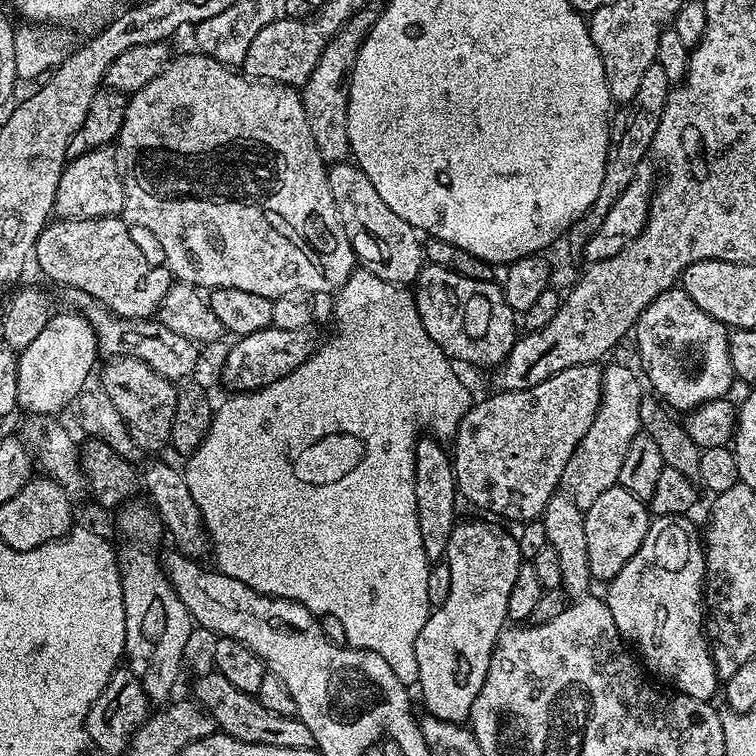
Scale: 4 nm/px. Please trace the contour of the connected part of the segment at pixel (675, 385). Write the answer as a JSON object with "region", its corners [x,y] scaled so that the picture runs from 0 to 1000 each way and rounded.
{"region":[[[903,380],[870,389],[870,394],[854,405],[839,435],[851,496],[854,503],[857,496],[861,517],[889,542],[914,542],[925,534],[962,525],[971,509],[964,443],[959,430],[939,421],[934,410],[918,405]]]}

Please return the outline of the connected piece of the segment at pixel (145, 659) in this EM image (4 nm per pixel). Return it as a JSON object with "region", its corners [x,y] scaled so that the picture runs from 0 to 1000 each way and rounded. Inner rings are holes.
{"region":[[[165,665],[157,673],[159,684],[153,688],[160,706],[169,713],[169,720],[156,725],[161,770],[159,790],[167,807],[167,884],[183,896],[197,927],[221,927],[229,919],[228,909],[238,894],[246,844],[251,844],[257,827],[246,802],[241,802],[241,791],[230,786],[230,775],[225,775],[220,765],[213,737],[201,731],[206,713],[218,708],[217,693],[206,681],[205,672],[194,665],[177,665]]]}

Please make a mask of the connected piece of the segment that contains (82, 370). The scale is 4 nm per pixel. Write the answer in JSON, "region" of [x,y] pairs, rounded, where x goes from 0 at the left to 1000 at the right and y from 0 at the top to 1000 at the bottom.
{"region":[[[94,410],[75,411],[50,440],[50,447],[24,467],[22,541],[33,540],[44,552],[73,552],[85,538],[94,536],[112,517],[122,485],[130,478],[127,443],[116,422]]]}

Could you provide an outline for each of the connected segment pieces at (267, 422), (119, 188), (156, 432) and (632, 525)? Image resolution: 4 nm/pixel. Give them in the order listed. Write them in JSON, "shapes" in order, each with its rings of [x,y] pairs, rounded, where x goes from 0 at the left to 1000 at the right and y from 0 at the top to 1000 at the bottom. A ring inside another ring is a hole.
{"shapes":[[[[472,357],[463,362],[463,368],[458,368],[458,373],[442,388],[439,402],[439,429],[444,433],[444,444],[439,444],[427,451],[419,460],[417,468],[410,474],[405,474],[405,479],[399,479],[399,484],[394,484],[394,489],[389,489],[384,495],[378,495],[378,500],[368,500],[362,505],[357,505],[357,511],[343,513],[339,519],[320,519],[316,521],[303,522],[302,530],[296,536],[287,538],[280,548],[280,562],[275,570],[274,579],[267,585],[267,590],[262,590],[262,595],[257,595],[254,602],[247,604],[246,614],[249,619],[242,620],[243,636],[251,648],[251,659],[257,661],[265,679],[270,683],[270,696],[275,700],[278,710],[279,734],[286,734],[284,750],[294,759],[299,759],[304,765],[315,765],[315,770],[325,770],[325,775],[331,775],[331,780],[345,783],[349,788],[366,788],[374,794],[392,794],[396,799],[403,799],[415,812],[430,815],[431,812],[442,812],[442,817],[452,821],[452,828],[458,833],[458,844],[460,852],[468,857],[479,860],[489,860],[495,865],[500,865],[505,870],[511,870],[511,876],[516,878],[516,886],[521,886],[521,892],[526,892],[526,897],[533,905],[545,907],[553,901],[553,870],[548,865],[548,849],[553,849],[553,839],[558,835],[558,828],[563,828],[566,821],[566,811],[569,800],[566,787],[563,786],[563,765],[566,763],[566,753],[569,742],[561,731],[558,722],[558,706],[553,701],[553,669],[548,659],[548,595],[550,585],[556,581],[558,573],[569,567],[570,575],[577,579],[602,578],[603,565],[611,558],[614,549],[619,546],[620,540],[627,533],[627,524],[619,520],[616,509],[608,504],[608,497],[602,492],[599,478],[583,463],[574,452],[574,447],[569,447],[569,442],[563,442],[563,431],[558,431],[558,421],[553,421],[553,405],[550,403],[549,390],[538,380],[517,376],[505,368],[500,368],[493,360],[485,357]]],[[[147,194],[108,204],[108,209],[86,217],[74,258],[71,280],[75,287],[87,291],[126,291],[128,286],[152,286],[163,279],[164,241],[155,202]]],[[[148,474],[142,478],[132,508],[148,540],[164,554],[169,577],[190,598],[224,591],[225,563],[230,560],[230,532],[235,517],[229,504],[214,500],[209,489],[198,489],[193,479],[177,474]]],[[[819,643],[798,651],[786,664],[786,669],[775,673],[772,680],[775,690],[775,722],[780,731],[780,759],[790,769],[803,770],[811,767],[839,738],[844,722],[857,705],[860,692],[860,672],[851,661],[845,661],[833,648]]]]}

